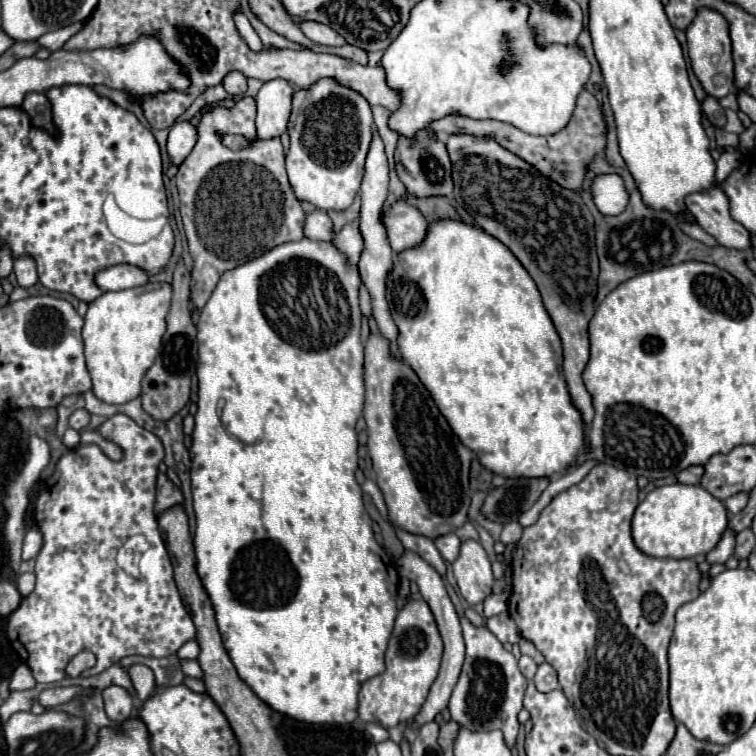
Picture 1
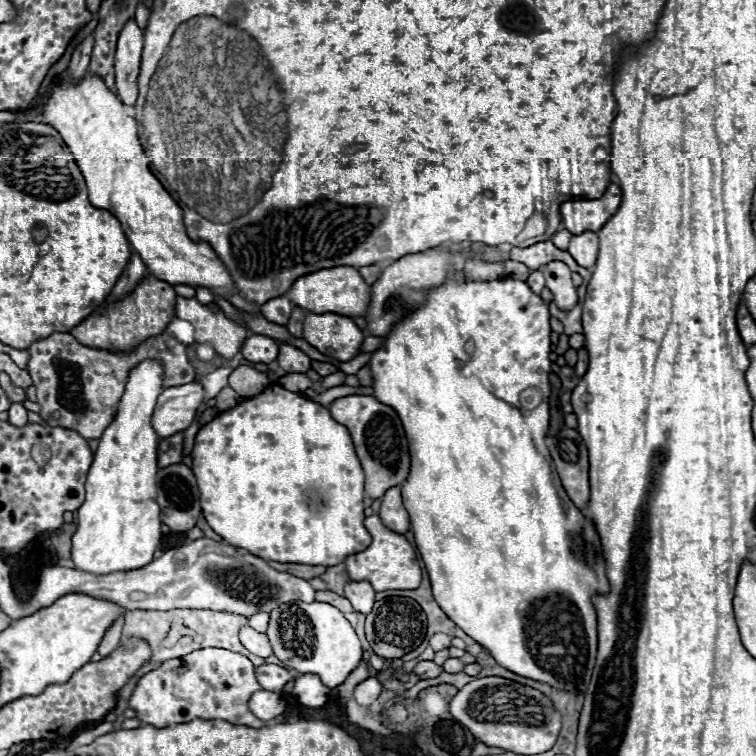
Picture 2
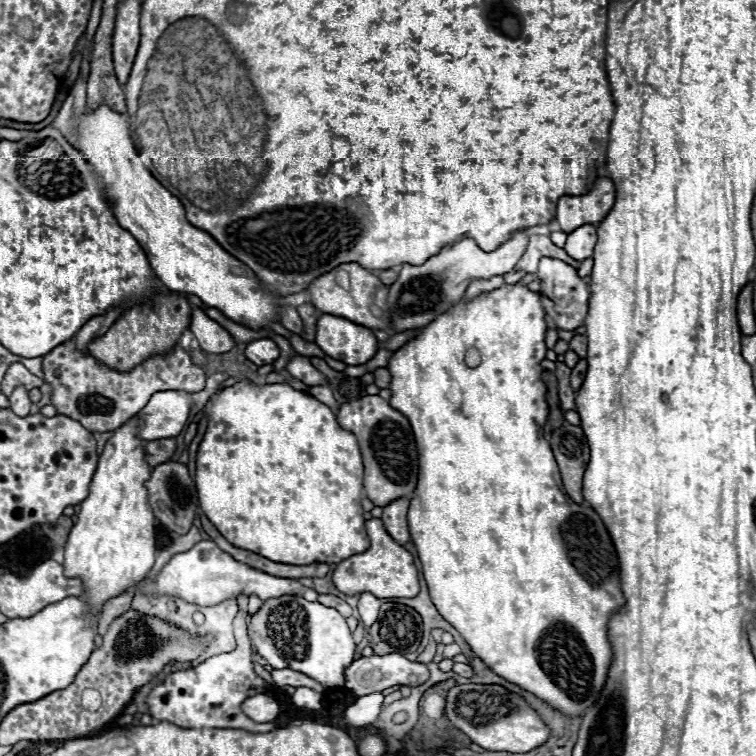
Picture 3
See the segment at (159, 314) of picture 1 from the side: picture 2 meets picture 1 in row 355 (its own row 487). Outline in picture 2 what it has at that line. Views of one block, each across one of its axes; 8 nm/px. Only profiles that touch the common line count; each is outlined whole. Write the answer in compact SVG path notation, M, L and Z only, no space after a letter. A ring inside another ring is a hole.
M142 360L126 380L110 426L104 430L94 462L86 478L86 500L78 508L78 530L72 538L72 562L78 570L92 574L110 574L116 570L134 570L152 562L162 540L160 508L156 504L158 444L152 428L156 398L164 382L164 368L158 360Z

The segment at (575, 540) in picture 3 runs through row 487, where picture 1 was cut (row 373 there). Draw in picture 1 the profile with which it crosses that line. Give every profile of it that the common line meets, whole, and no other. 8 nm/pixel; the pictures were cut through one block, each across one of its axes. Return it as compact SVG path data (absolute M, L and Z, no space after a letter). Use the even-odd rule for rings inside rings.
M430 220L428 222L428 236L416 244L416 248L408 248L398 254L398 262L392 264L392 270L388 272L386 280L386 300L392 314L392 320L398 326L398 350L402 358L412 366L412 370L418 374L422 384L432 394L436 406L456 432L456 436L462 440L464 446L468 446L484 468L488 468L494 474L502 474L506 478L526 476L526 478L538 478L538 476L552 476L554 472L564 472L570 464L574 464L576 454L584 446L584 424L580 418L580 412L572 406L564 376L560 374L560 364L556 360L556 354L552 350L552 344L548 340L546 330L552 328L552 320L542 304L540 292L534 284L534 280L528 276L524 266L496 240L494 236L488 236L482 228L474 224L466 224L462 220Z

